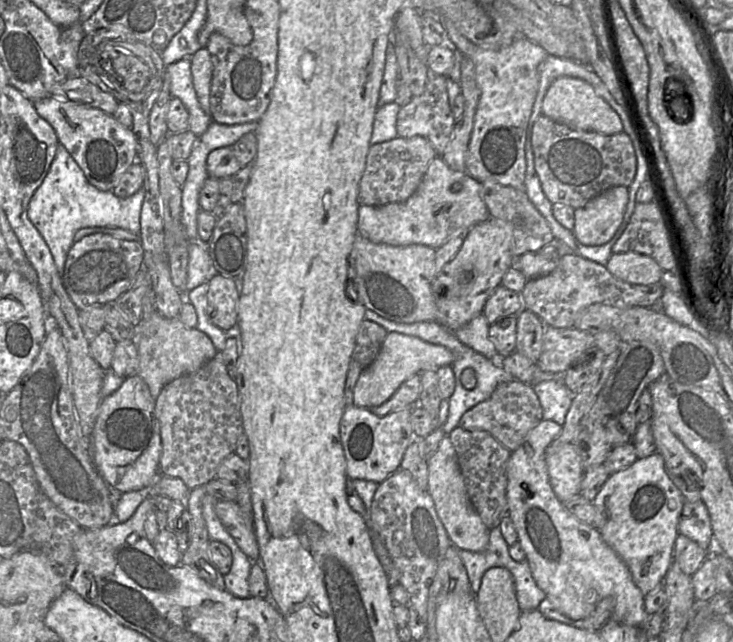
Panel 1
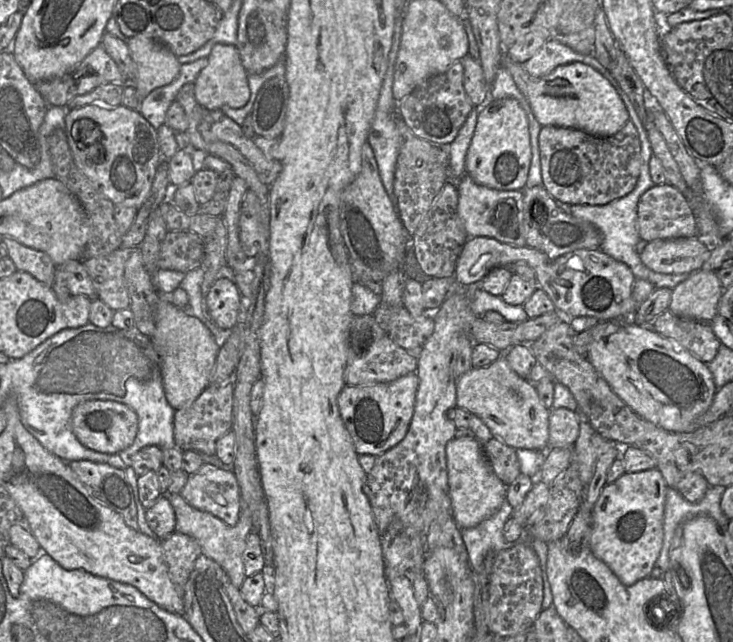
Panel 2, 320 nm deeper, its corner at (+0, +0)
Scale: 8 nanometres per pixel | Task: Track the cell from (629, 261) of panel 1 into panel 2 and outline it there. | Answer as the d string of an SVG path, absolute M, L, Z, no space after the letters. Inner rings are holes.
M700 237L648 242L640 253L642 263L663 274L694 273L710 257L710 244Z

